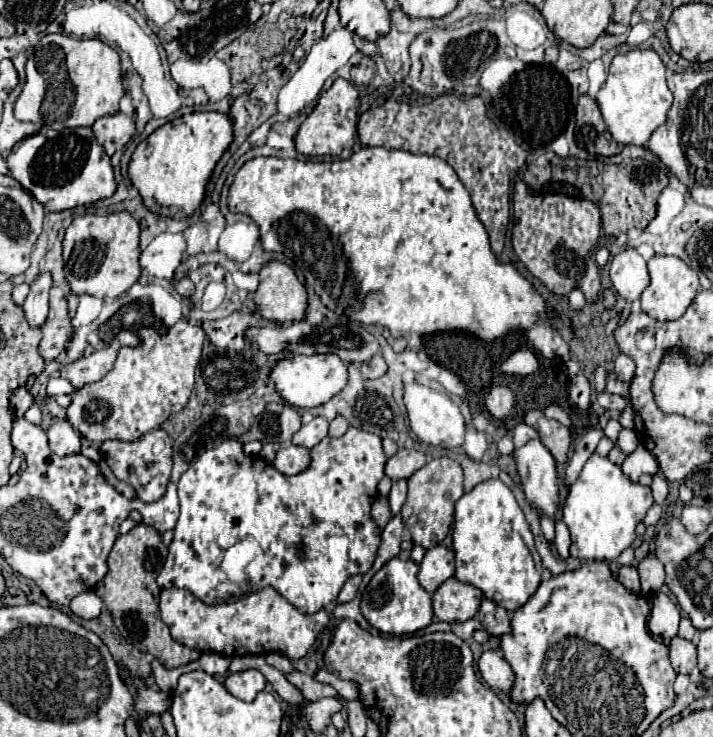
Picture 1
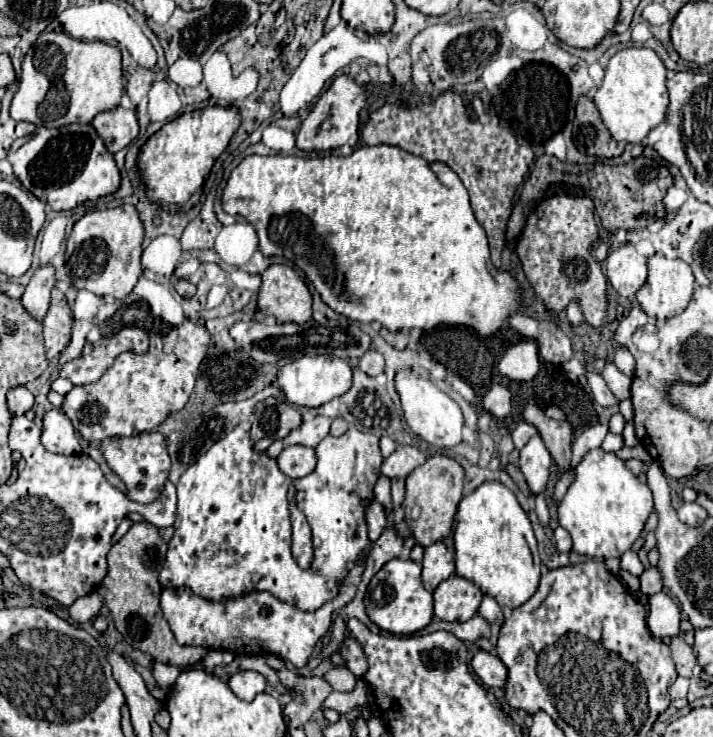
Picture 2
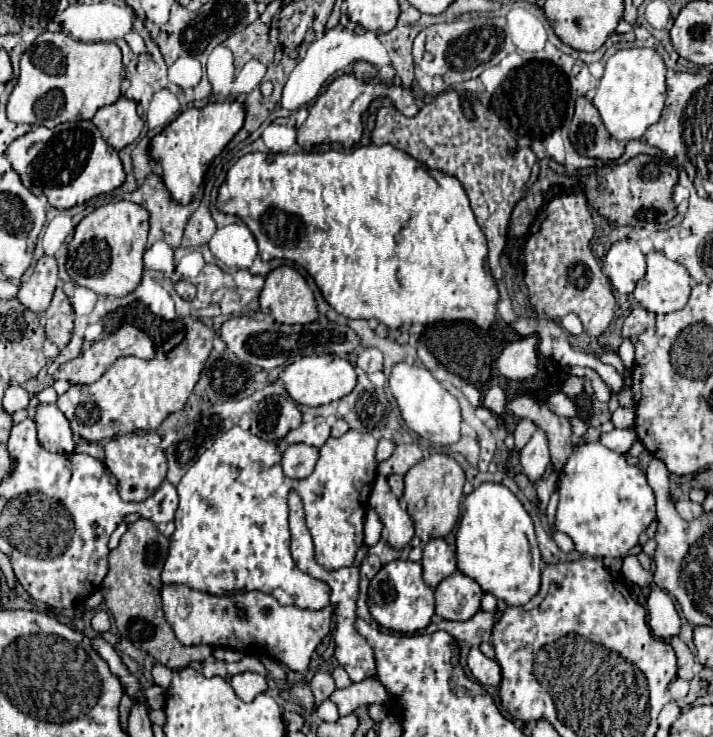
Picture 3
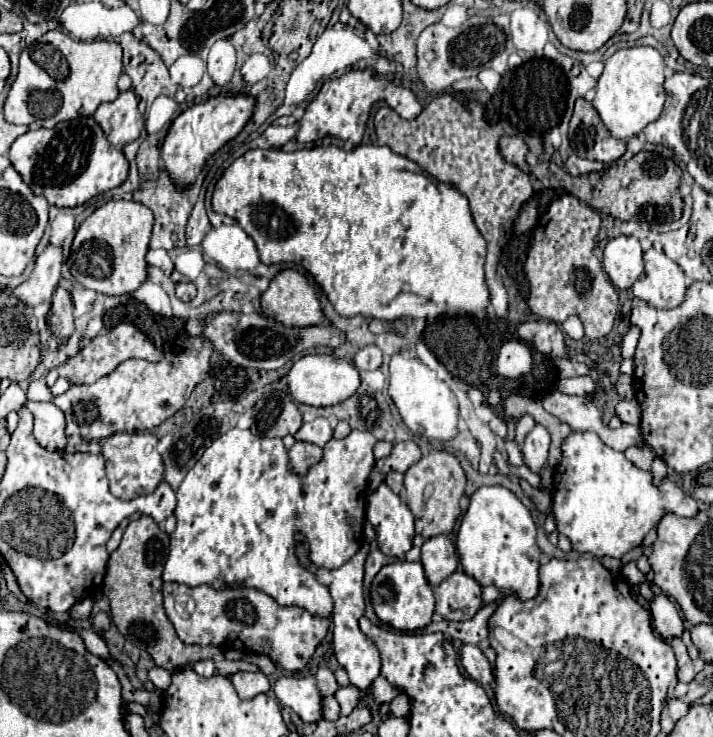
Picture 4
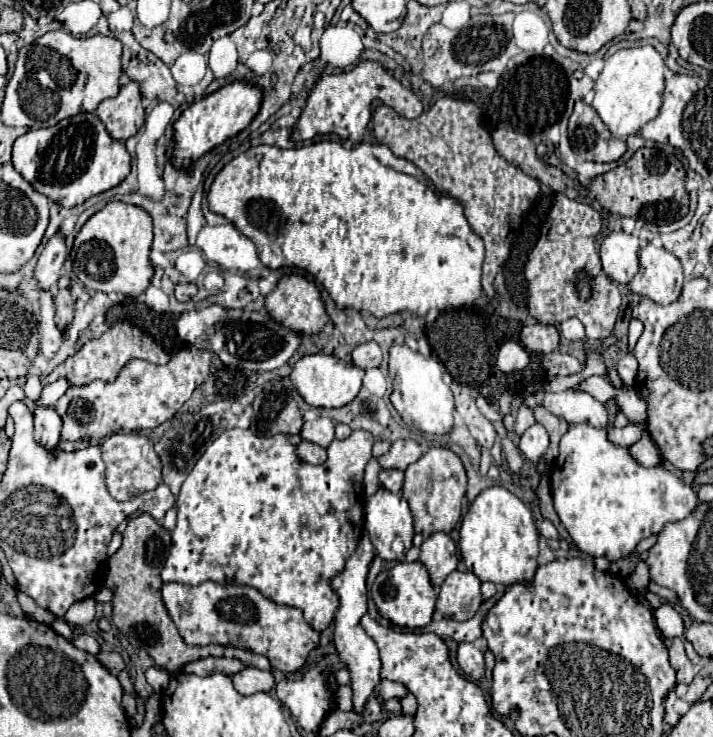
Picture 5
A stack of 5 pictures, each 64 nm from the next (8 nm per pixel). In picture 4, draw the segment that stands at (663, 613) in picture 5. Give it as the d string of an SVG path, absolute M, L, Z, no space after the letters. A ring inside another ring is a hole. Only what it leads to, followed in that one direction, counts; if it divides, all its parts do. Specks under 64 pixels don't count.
M652 586L656 598L650 602L650 612L652 612L652 624L654 630L664 636L664 638L674 638L674 636L682 636L684 626L682 626L682 618L678 614L678 610L674 608L674 604L670 602L668 596L664 596L660 592L658 586Z

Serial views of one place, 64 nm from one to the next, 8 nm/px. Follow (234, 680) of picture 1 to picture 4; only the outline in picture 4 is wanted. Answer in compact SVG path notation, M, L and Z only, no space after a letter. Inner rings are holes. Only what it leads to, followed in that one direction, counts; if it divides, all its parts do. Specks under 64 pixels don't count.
M236 672L232 676L232 684L242 700L250 700L256 694L270 690L270 680L264 672Z

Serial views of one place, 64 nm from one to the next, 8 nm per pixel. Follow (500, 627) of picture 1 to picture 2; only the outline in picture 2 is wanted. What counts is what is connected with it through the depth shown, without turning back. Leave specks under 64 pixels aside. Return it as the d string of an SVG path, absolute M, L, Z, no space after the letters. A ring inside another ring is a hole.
M484 596L482 604L480 604L478 614L480 614L480 616L484 616L490 624L502 624L502 620L504 620L502 610L500 610L498 602L496 602L492 596Z

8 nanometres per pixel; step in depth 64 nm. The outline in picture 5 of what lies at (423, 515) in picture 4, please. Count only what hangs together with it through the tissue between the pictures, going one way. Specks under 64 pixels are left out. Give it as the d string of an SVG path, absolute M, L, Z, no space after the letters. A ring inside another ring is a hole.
M430 448L418 462L406 468L402 496L410 504L414 530L428 538L434 532L450 532L460 520L460 508L467 489L467 475L462 460L450 448Z

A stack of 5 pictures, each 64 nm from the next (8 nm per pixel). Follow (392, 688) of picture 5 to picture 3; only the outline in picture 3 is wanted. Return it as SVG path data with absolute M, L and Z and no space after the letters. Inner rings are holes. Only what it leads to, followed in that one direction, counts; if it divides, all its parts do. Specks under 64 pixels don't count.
M368 678L364 682L352 684L350 688L344 690L334 690L334 694L330 696L332 702L338 704L340 716L348 716L352 714L358 706L368 706L368 704L388 704L392 700L392 694L384 688L384 684L380 684L380 680L376 678Z

